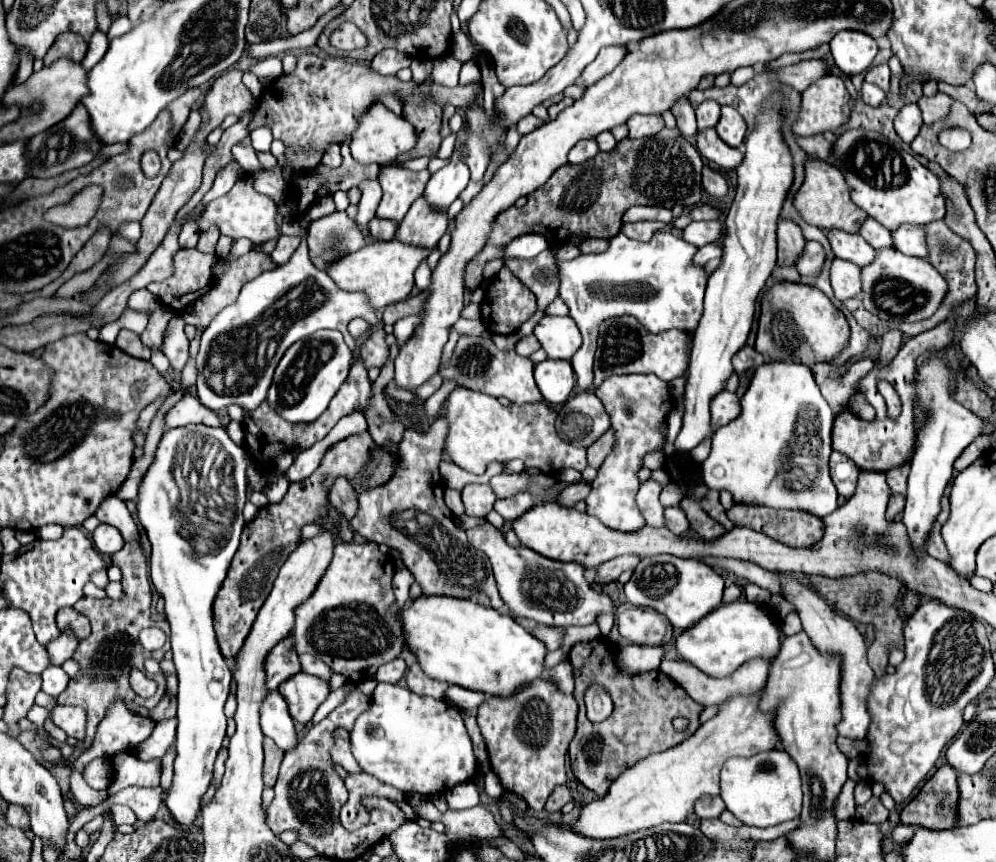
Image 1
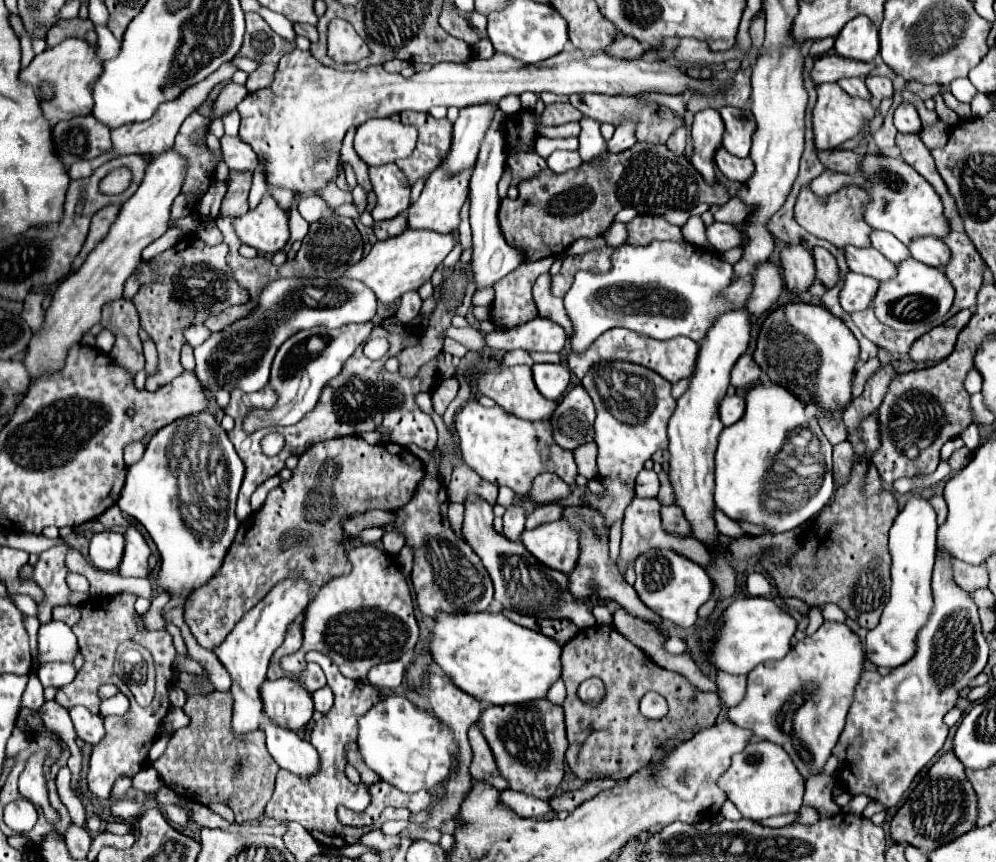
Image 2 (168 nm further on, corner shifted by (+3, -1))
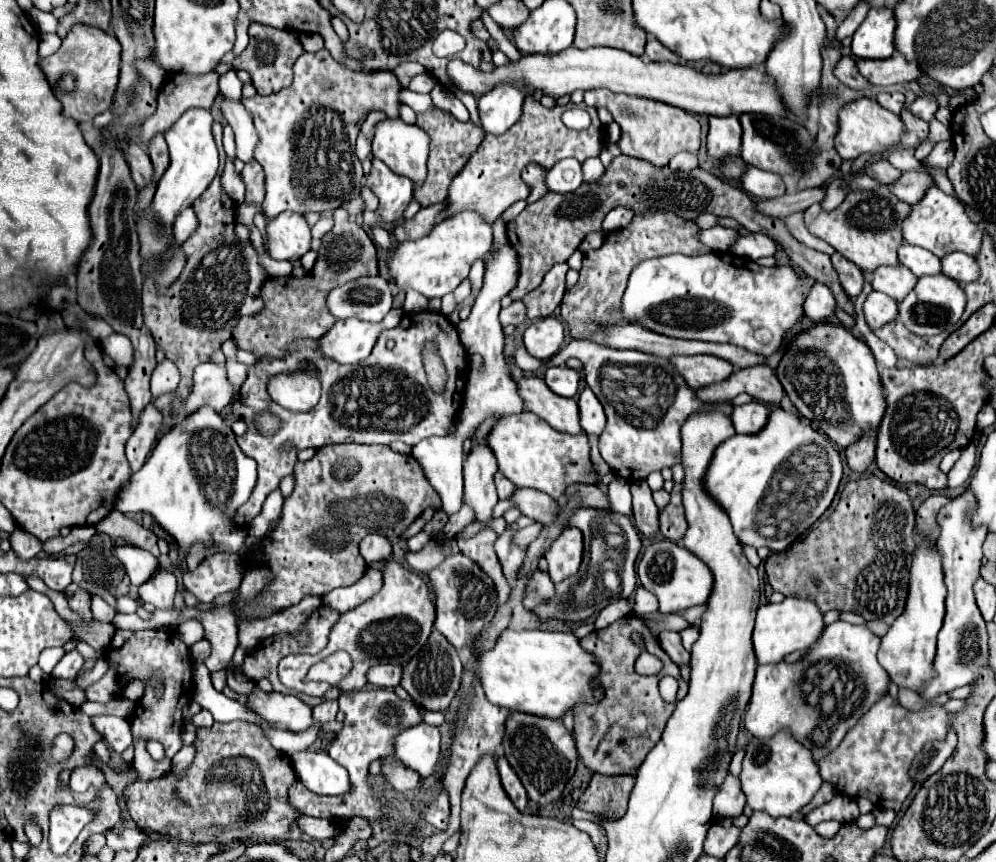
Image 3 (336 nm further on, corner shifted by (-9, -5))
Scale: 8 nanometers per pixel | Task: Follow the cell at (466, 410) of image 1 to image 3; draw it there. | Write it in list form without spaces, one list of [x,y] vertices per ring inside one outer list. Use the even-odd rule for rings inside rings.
[[[532,412],[500,418],[488,434],[486,442],[498,458],[500,472],[518,488],[534,488],[558,500],[564,494],[566,486],[588,482],[586,472],[590,466],[590,444],[586,434],[570,436],[558,432]]]

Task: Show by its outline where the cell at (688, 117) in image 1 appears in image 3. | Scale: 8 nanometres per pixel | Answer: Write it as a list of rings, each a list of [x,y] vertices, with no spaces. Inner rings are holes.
[[[680,152],[680,154],[676,154],[672,160],[670,160],[670,164],[668,164],[672,170],[682,170],[682,172],[690,172],[690,170],[694,170],[696,166],[698,166],[698,158],[694,156],[694,154],[690,154],[690,152]]]

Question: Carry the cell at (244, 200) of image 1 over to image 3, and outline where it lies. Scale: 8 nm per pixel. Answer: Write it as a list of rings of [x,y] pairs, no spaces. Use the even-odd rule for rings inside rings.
[[[282,212],[266,224],[268,248],[274,260],[300,260],[312,242],[310,226],[302,214]]]

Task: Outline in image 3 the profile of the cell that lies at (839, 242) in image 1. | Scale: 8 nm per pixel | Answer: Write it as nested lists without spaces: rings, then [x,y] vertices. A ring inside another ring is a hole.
[[[880,266],[874,272],[874,290],[888,294],[896,302],[902,302],[908,292],[916,286],[918,278],[906,266]]]

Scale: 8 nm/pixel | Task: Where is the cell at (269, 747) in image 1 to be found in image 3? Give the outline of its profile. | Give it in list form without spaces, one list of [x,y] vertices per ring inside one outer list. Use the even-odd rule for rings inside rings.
[[[214,722],[214,726],[210,728],[198,728],[194,744],[196,756],[184,776],[176,776],[176,772],[170,770],[162,778],[136,782],[124,790],[124,796],[128,798],[128,814],[136,822],[136,826],[190,844],[230,844],[234,840],[252,838],[282,840],[300,816],[292,810],[292,806],[288,806],[288,790],[292,788],[292,782],[298,782],[296,772],[292,770],[290,756],[272,748],[262,728],[248,722]]]

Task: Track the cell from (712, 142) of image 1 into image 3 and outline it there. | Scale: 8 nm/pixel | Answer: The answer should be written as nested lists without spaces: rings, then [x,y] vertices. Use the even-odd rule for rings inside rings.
[[[754,166],[746,168],[746,172],[742,176],[742,188],[746,192],[750,192],[754,198],[766,198],[766,200],[778,198],[786,192],[782,176],[758,170]]]

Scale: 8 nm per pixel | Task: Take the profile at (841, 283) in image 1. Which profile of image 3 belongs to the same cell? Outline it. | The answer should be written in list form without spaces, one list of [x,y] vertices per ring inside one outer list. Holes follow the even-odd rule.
[[[872,292],[864,302],[864,316],[872,330],[886,326],[886,322],[894,322],[898,314],[898,302],[888,298],[886,294]]]

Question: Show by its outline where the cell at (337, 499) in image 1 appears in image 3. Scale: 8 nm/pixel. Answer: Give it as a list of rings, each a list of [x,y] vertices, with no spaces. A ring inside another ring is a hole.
[[[368,534],[360,542],[360,554],[368,566],[374,566],[374,562],[386,562],[392,558],[392,544],[380,534]]]

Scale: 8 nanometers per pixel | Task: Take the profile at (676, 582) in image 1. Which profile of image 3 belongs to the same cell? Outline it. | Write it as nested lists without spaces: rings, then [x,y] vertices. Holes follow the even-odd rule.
[[[656,540],[644,550],[638,564],[638,578],[648,592],[656,594],[662,614],[682,612],[690,606],[706,604],[712,592],[712,572],[708,566],[700,562],[700,558],[696,558],[692,552],[670,540]]]

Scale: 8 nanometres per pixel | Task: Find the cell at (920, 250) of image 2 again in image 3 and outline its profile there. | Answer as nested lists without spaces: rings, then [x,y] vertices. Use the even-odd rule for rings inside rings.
[[[950,252],[942,258],[942,272],[956,280],[958,284],[966,286],[970,282],[974,282],[980,276],[978,270],[978,262],[974,256],[968,256],[964,252]]]

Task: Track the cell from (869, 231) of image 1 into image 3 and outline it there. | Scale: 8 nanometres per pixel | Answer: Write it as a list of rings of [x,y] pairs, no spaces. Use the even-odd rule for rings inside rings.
[[[902,244],[898,250],[898,258],[900,262],[910,268],[918,278],[920,276],[934,276],[942,272],[942,264],[940,258],[936,258],[932,252],[918,248],[918,246],[910,246],[910,244]]]

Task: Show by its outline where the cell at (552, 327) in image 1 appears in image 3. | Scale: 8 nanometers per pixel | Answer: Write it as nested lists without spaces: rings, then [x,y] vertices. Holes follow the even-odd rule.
[[[554,316],[532,322],[524,332],[524,346],[530,356],[546,362],[564,342],[564,326]]]

